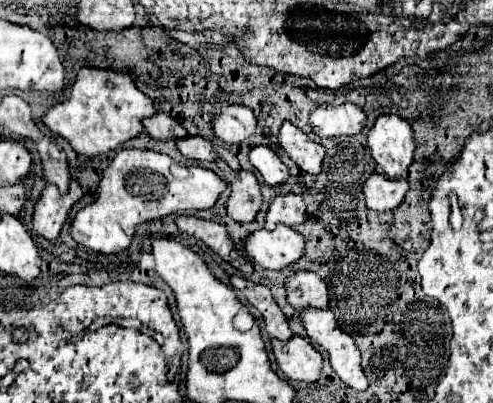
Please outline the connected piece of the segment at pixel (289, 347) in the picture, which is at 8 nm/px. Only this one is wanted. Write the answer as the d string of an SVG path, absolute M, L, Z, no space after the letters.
M292 335L288 341L272 339L272 351L280 371L288 379L316 381L322 369L322 355L300 335Z

